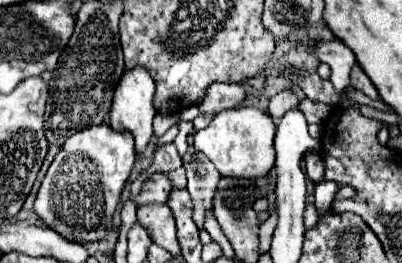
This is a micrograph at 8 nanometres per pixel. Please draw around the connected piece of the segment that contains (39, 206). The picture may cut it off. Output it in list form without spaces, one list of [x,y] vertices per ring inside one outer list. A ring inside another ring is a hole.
[[[92,124],[74,136],[70,136],[60,148],[58,156],[48,168],[48,174],[38,190],[36,202],[34,202],[34,212],[46,222],[46,226],[52,226],[58,234],[72,242],[86,244],[90,240],[100,240],[104,238],[110,228],[112,228],[112,214],[120,202],[120,192],[130,176],[130,170],[134,166],[136,150],[134,150],[134,136],[124,130],[124,132],[114,132],[108,124]]]

